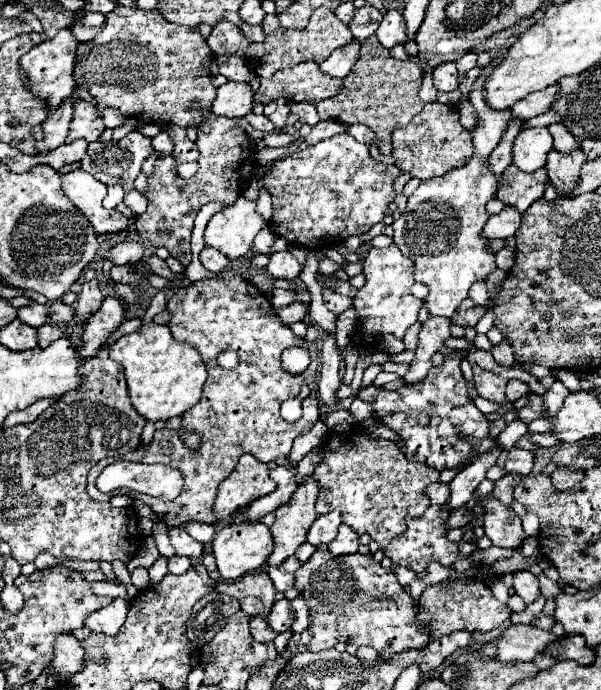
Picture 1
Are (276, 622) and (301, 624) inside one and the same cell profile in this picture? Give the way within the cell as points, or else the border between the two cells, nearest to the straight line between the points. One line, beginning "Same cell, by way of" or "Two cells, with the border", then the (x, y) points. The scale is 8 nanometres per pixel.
Two cells, with the border (291, 601), (291, 608), (293, 609), (295, 615), (295, 619), (293, 620), (293, 625), (291, 626), (291, 629)

